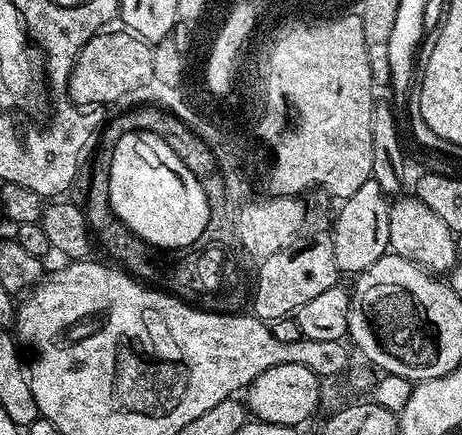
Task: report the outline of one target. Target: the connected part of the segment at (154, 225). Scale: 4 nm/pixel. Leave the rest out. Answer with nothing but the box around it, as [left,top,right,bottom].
[110,131,206,246]

